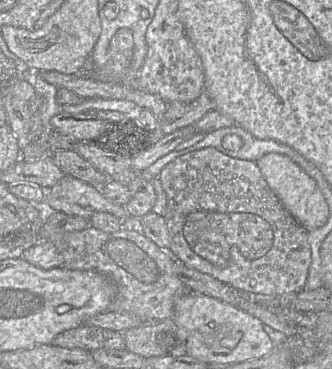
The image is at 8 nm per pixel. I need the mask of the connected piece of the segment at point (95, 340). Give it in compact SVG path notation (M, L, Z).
M82 324L60 333L51 344L62 348L80 348L92 352L103 348L104 330L107 329Z

